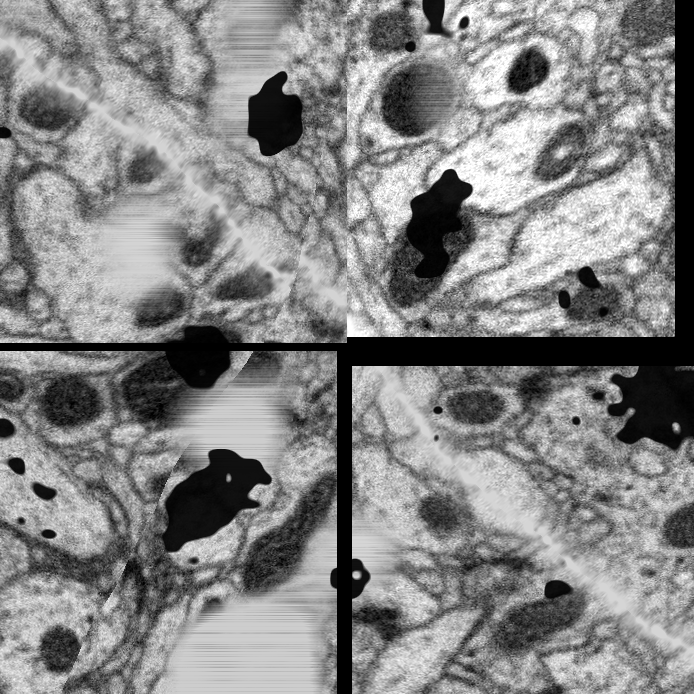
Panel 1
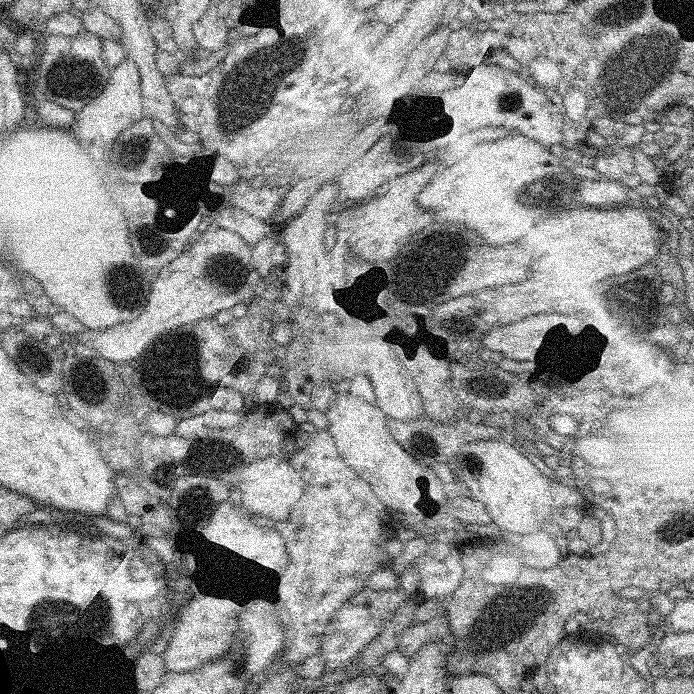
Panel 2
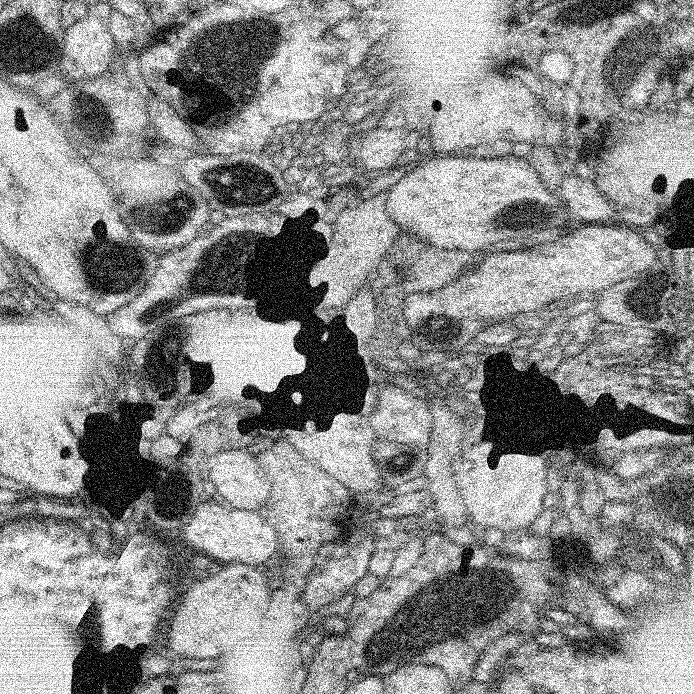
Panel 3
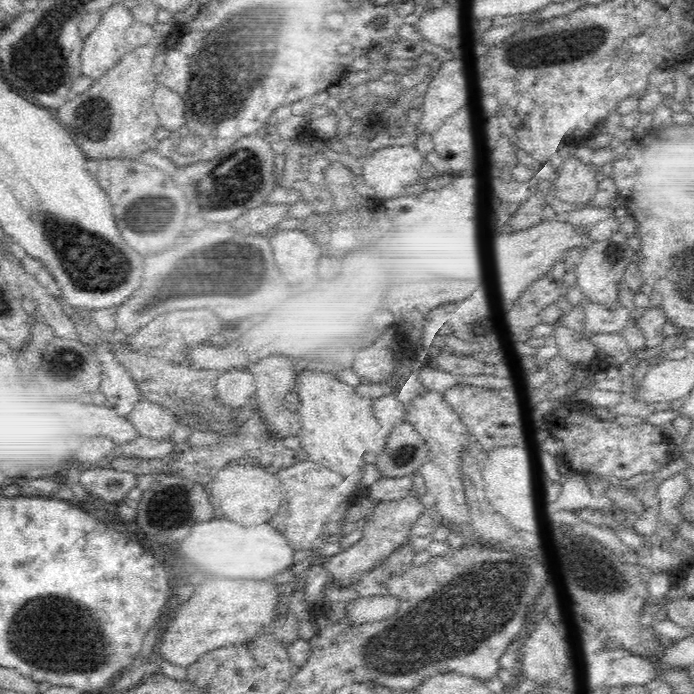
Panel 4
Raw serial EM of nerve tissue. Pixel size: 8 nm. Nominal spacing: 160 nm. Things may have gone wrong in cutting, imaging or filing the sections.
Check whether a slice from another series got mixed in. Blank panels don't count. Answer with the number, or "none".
none

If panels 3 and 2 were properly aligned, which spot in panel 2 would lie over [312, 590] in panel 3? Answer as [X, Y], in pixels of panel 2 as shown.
[334, 608]

